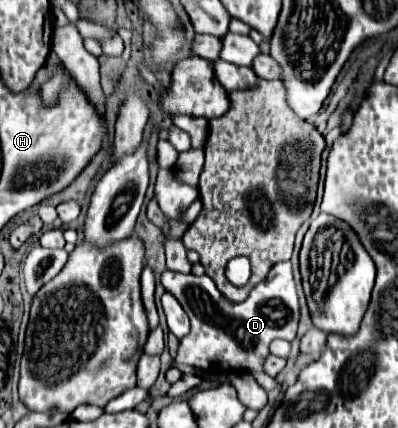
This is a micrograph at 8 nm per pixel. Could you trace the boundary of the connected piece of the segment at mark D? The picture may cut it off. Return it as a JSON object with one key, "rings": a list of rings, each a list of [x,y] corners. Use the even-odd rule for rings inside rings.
{"rings":[[[278,262],[266,280],[260,282],[240,304],[228,302],[216,288],[214,280],[208,276],[178,274],[166,270],[162,274],[162,284],[170,294],[178,298],[192,322],[192,332],[180,340],[178,356],[174,358],[176,364],[188,364],[204,372],[264,372],[264,360],[270,354],[270,342],[274,338],[288,342],[296,338],[300,306],[290,262]]]}

